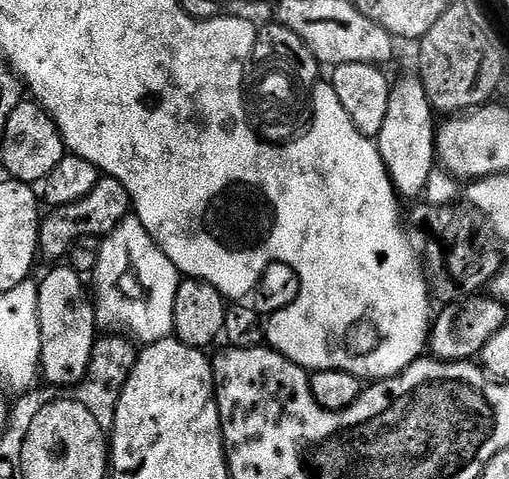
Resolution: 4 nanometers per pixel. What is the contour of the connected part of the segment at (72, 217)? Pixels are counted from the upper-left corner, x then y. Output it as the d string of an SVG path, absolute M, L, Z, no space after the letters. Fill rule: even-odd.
M106 175L100 176L97 187L93 187L93 191L89 191L89 195L85 199L81 199L77 203L52 208L40 220L39 247L45 247L42 256L47 258L49 255L57 255L60 259L63 259L70 254L71 248L82 237L98 237L100 239L107 237L129 216L132 209L131 196L129 191L125 191L125 183ZM49 220L55 221L55 245L53 245L53 241L45 241L45 239L49 239L49 235L45 235Z

